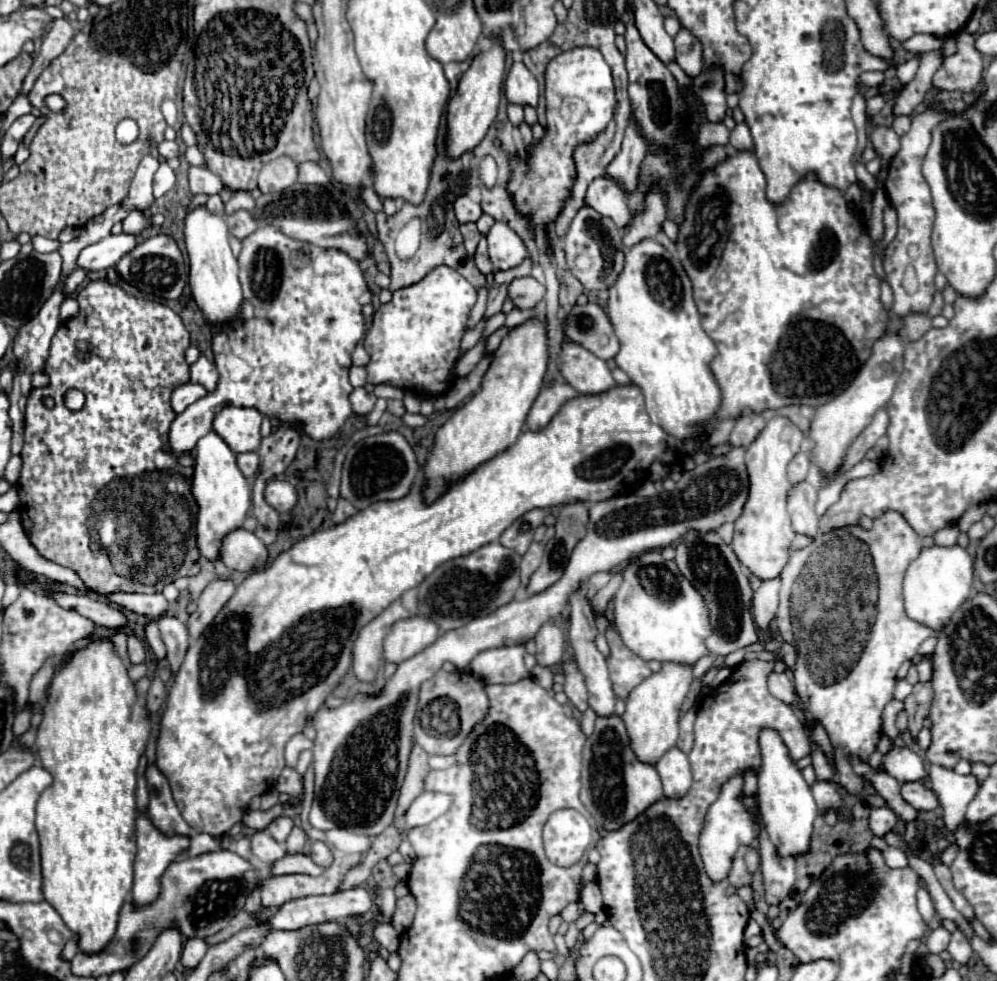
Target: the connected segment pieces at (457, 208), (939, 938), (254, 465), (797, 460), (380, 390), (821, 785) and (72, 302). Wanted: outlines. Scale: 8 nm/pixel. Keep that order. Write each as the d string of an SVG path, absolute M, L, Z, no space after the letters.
M464 194L464 196L460 196L460 198L454 202L454 214L456 214L456 218L458 218L460 224L464 224L464 222L476 222L476 220L480 218L480 214L482 214L482 208L480 208L480 204L472 202L472 200Z
M938 926L934 930L930 930L930 936L926 936L926 948L932 954L940 954L942 950L946 950L950 942L950 932L944 926Z
M242 452L238 454L238 468L244 476L254 476L258 472L258 454L256 452Z
M798 452L798 454L792 458L792 462L788 464L788 478L790 478L790 482L792 482L792 484L794 484L794 482L802 482L802 478L808 476L810 468L812 468L812 464L810 464L808 454L806 454L806 452Z
M387 384L376 385L373 393L377 398L386 398L386 400L390 400L390 398L402 400L404 398L404 392L400 388L394 388Z
M816 780L816 782L810 786L810 790L812 790L812 796L814 796L814 800L816 800L816 804L818 804L818 808L820 808L822 812L826 812L828 808L840 810L842 798L840 798L840 794L836 792L836 788L834 788L832 782Z
M66 297L60 307L60 318L63 322L76 316L79 312L79 304L75 298Z

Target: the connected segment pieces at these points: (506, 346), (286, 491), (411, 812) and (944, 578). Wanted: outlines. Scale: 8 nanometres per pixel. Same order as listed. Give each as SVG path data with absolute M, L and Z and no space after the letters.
M530 316L524 324L512 328L502 344L494 352L492 364L482 378L480 390L438 430L432 456L426 462L426 488L424 498L432 502L446 486L472 472L482 462L494 458L502 450L510 448L524 430L526 416L542 390L548 370L548 330L546 322L538 316Z
M268 480L266 482L266 490L264 490L264 498L270 506L274 506L274 510L278 512L288 512L294 508L298 496L296 496L296 490L290 482L286 480Z
M424 792L406 810L406 826L416 828L420 824L430 824L434 818L444 814L448 808L450 808L450 796L448 794Z
M930 546L920 552L906 568L904 576L904 602L906 614L930 628L940 628L946 624L946 618L968 598L974 580L974 560L966 548L954 546Z

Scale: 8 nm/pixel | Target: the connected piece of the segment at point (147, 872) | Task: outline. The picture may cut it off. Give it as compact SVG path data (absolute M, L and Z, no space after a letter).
M140 814L136 818L136 842L138 842L138 854L136 854L136 862L134 862L134 888L132 888L132 902L136 906L148 906L152 904L158 896L160 896L160 878L166 872L166 868L180 858L188 846L190 846L190 838L182 836L182 834L174 834L168 836L162 830L158 830L148 814Z

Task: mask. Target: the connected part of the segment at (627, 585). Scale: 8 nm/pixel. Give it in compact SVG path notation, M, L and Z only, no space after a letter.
M648 550L638 554L630 564L622 570L622 584L614 594L614 630L620 634L622 642L638 654L642 660L658 660L658 662L680 662L680 664L696 664L702 656L708 654L704 646L706 634L710 634L710 624L706 622L706 606L702 596L682 578L678 566L672 560L664 560L658 550Z

